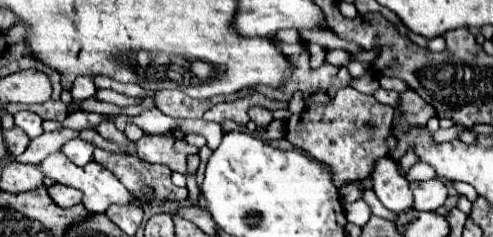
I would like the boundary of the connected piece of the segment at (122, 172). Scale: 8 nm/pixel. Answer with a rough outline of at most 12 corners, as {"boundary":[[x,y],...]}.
{"boundary":[[95,147],[93,159],[149,203],[185,199],[167,165],[149,165],[127,153]]}

